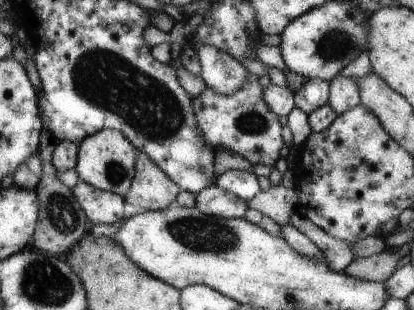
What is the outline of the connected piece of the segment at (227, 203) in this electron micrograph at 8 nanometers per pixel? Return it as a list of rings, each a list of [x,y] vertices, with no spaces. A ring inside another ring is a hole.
[[[210,186],[196,194],[196,207],[207,216],[241,219],[250,210],[250,202],[218,186]]]

